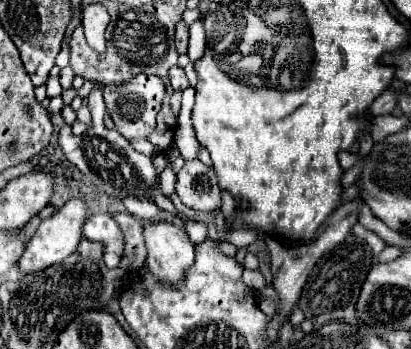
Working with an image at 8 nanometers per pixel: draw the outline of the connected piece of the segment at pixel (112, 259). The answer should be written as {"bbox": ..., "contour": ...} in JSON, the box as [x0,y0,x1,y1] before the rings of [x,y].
{"bbox":[83,214,123,268],"contour":[[[95,214],[87,218],[83,234],[89,240],[103,244],[103,262],[107,268],[117,268],[123,258],[123,232],[111,214]]]}

